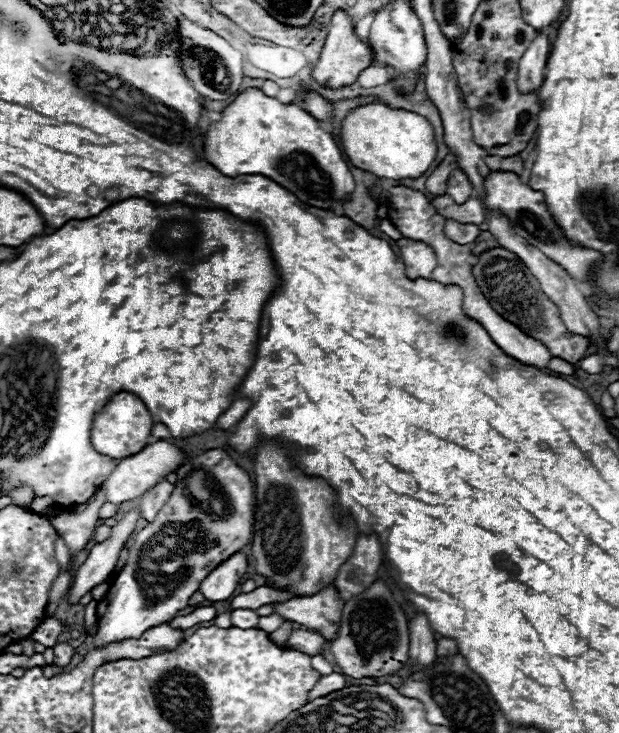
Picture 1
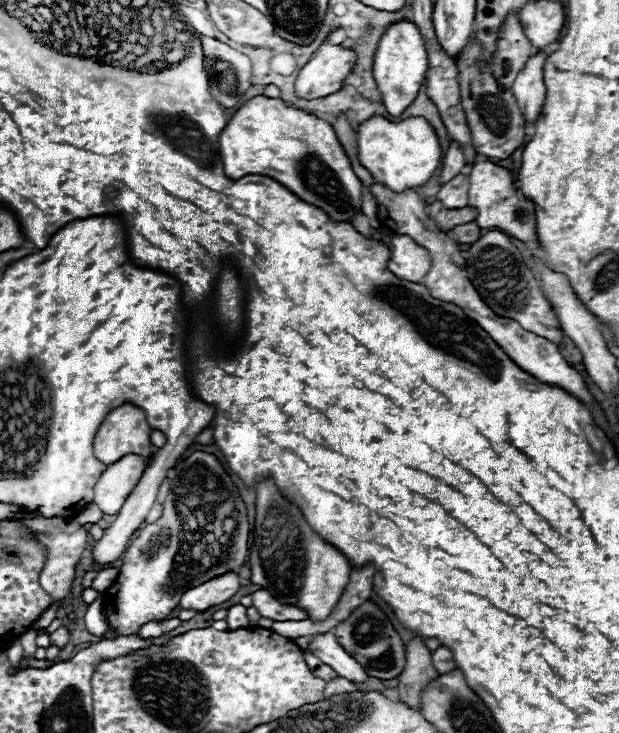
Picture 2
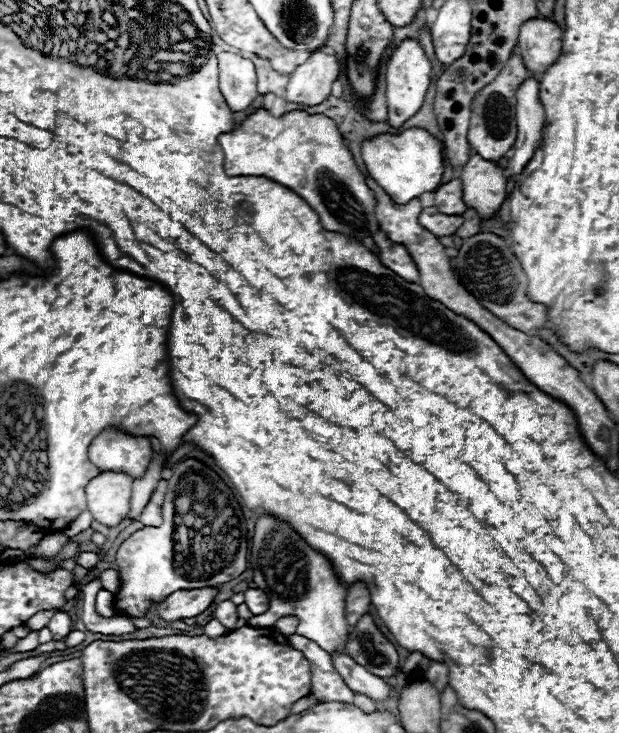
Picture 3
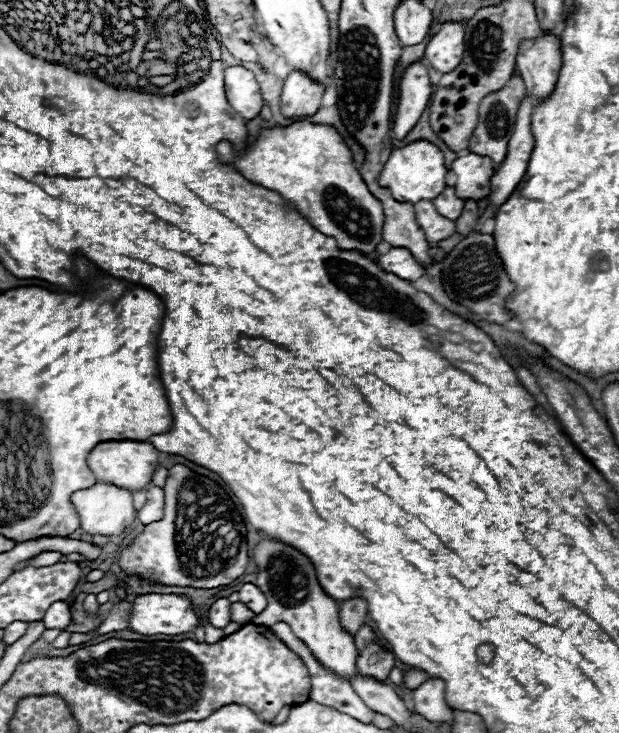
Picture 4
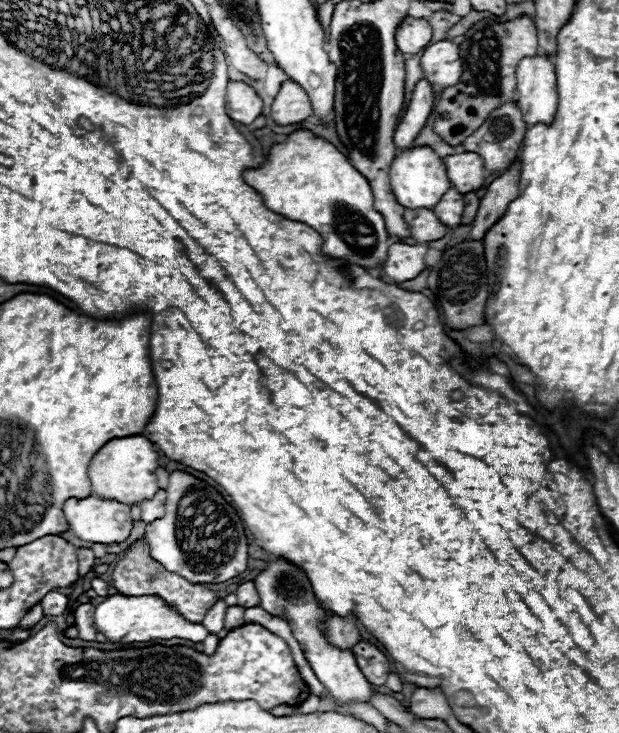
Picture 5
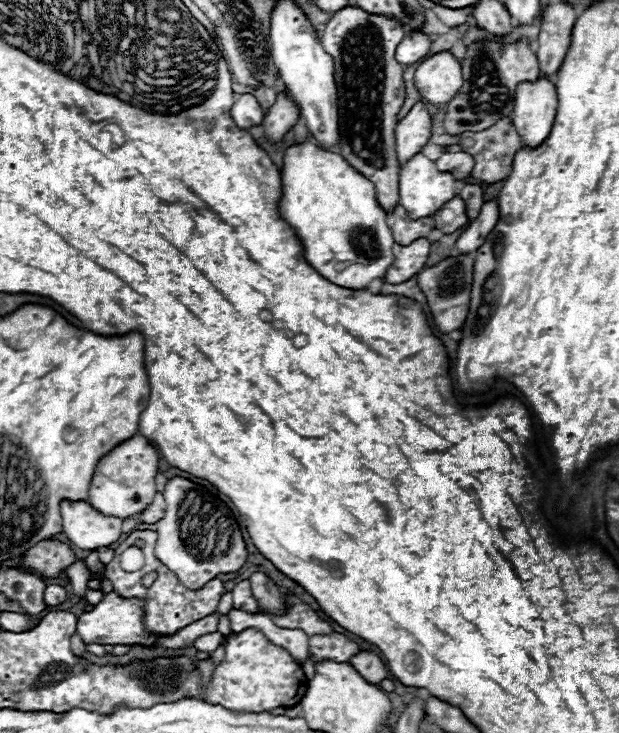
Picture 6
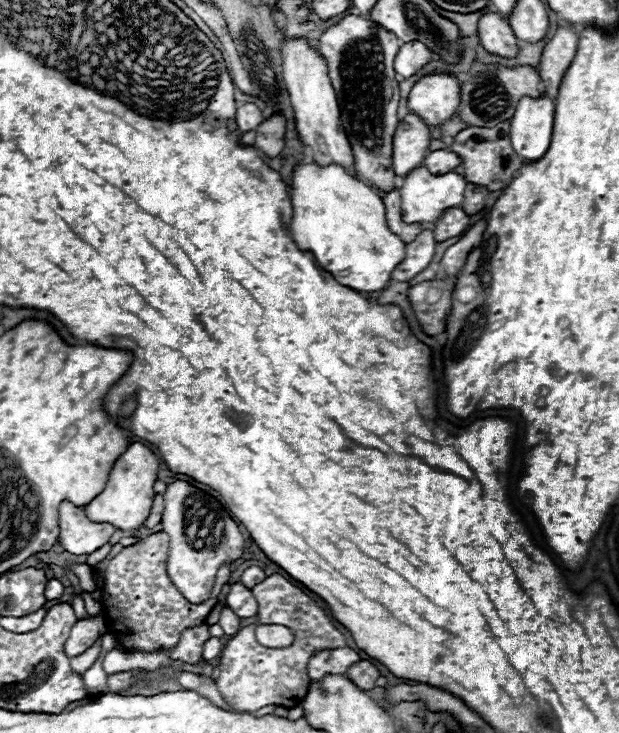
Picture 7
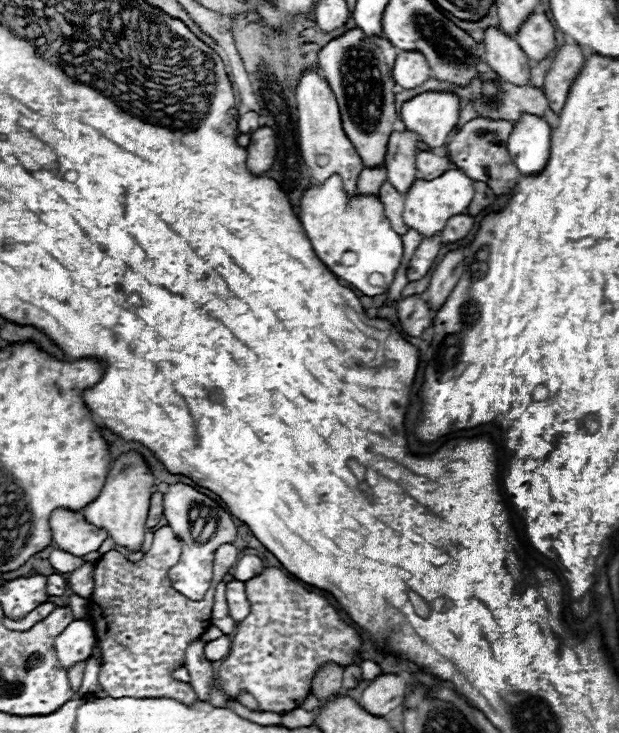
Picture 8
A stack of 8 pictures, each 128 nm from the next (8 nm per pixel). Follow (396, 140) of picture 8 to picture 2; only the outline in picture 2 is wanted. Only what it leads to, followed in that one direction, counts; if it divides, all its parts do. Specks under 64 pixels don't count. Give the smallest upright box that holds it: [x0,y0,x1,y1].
[374,22,428,116]

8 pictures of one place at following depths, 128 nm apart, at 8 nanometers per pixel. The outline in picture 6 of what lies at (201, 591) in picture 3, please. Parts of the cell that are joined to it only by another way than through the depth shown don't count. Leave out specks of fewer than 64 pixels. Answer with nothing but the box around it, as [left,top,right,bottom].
[76,592,224,654]

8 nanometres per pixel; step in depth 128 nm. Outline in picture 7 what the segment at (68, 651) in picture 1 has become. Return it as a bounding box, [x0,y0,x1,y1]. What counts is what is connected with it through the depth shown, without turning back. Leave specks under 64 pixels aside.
[46,578,64,600]

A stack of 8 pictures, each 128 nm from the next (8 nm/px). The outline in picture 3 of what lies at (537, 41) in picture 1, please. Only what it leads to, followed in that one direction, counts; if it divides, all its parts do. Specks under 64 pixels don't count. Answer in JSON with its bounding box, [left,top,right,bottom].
[506,76,544,176]

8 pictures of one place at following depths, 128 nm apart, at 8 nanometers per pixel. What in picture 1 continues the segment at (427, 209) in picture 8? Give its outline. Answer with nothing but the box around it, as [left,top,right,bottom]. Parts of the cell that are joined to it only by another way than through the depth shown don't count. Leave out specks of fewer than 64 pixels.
[342,104,436,180]

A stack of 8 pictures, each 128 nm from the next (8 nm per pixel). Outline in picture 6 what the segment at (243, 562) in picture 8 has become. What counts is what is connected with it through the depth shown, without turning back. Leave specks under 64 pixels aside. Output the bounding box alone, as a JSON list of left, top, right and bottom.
[250,572,284,614]

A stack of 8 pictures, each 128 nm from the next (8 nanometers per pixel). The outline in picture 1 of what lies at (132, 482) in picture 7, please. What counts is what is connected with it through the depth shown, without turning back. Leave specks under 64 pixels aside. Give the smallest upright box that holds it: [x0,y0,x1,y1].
[92,392,154,460]

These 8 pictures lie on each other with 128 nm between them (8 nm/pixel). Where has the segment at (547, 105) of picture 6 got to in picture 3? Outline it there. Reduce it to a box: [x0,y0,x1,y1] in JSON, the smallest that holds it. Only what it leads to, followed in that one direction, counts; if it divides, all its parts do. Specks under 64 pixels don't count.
[518,18,562,78]

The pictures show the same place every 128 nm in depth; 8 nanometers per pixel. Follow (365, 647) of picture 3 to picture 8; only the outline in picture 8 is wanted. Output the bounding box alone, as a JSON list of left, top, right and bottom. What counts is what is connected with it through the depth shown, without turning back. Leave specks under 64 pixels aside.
[342,664,362,690]

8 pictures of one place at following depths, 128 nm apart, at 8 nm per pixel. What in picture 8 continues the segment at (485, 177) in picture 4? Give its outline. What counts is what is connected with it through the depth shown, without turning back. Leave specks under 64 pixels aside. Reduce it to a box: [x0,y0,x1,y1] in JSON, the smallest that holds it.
[416,150,452,180]

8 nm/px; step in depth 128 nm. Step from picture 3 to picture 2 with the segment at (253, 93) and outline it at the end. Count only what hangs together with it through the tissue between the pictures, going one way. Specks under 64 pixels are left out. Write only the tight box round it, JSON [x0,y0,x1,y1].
[200,36,252,108]

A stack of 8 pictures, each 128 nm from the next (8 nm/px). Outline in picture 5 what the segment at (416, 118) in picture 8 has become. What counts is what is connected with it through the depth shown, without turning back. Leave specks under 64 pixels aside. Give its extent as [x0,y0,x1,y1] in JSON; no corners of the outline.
[420,40,464,90]

